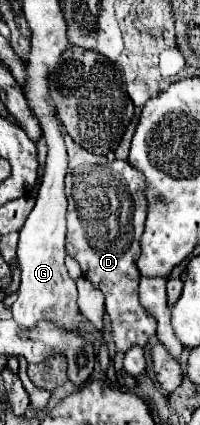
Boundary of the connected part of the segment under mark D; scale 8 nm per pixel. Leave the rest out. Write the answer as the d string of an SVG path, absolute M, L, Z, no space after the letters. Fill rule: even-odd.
M64 134L64 140L68 148L66 254L78 260L84 278L106 298L104 308L110 316L112 338L116 344L114 368L120 372L126 350L130 350L134 344L150 344L156 334L156 320L138 302L140 272L136 268L136 260L140 254L138 242L144 232L148 212L148 200L144 196L144 174L132 168L126 160L110 162L106 156L90 154L88 150L76 146L68 134Z

